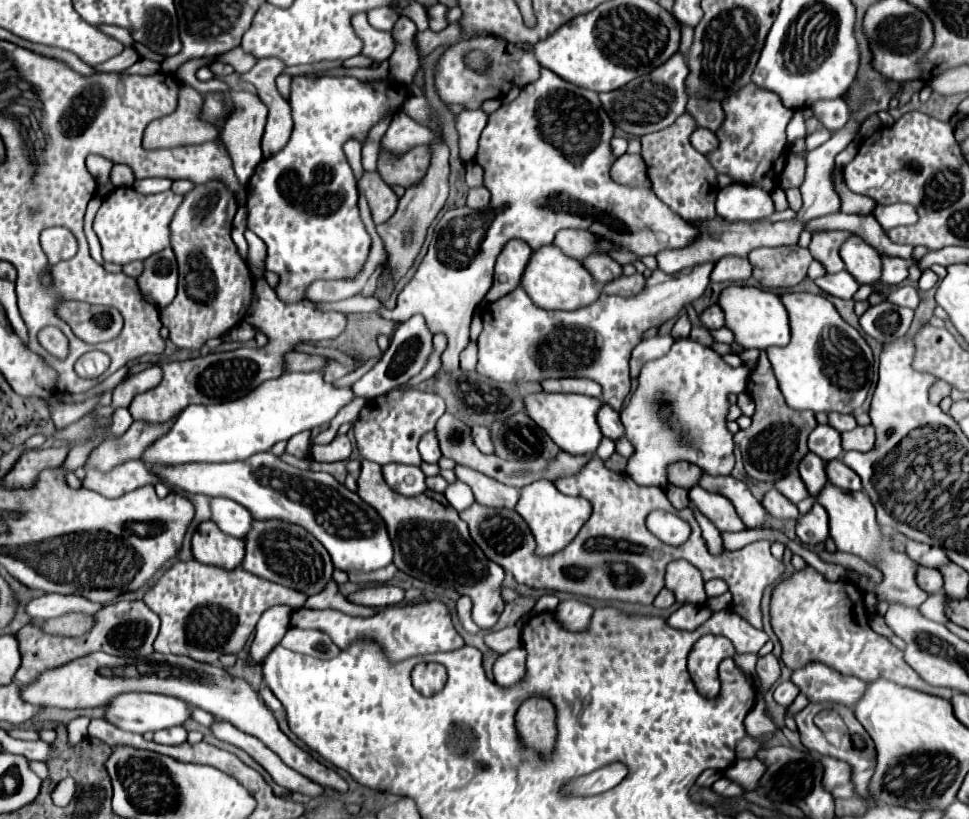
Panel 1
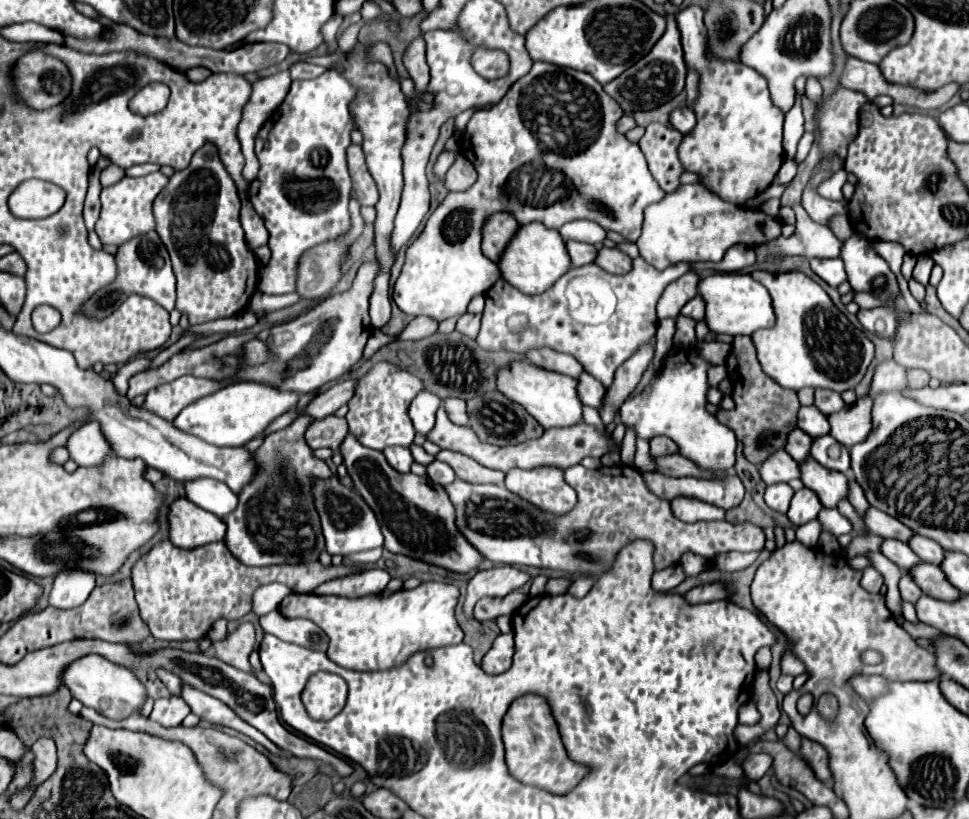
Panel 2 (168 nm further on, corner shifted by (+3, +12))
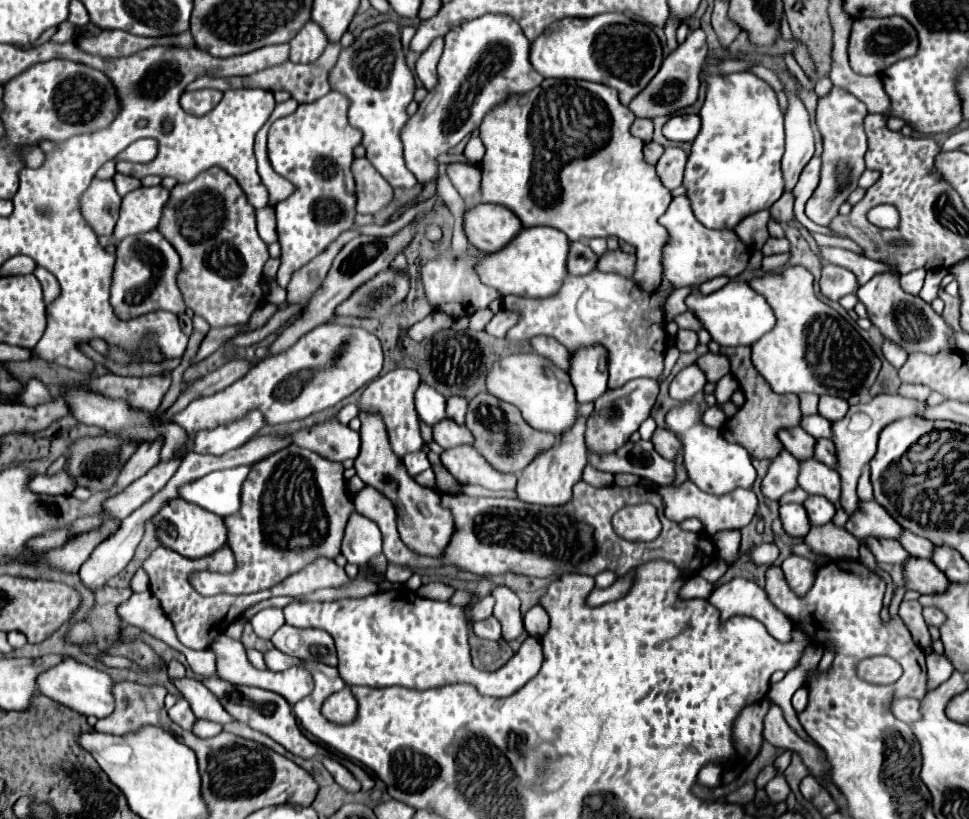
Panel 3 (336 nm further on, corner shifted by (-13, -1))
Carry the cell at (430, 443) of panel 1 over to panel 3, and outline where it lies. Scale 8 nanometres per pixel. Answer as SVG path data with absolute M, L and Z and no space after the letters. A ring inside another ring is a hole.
M420 382L420 390L416 390L416 412L428 426L432 426L446 418L446 398L436 394L426 382Z

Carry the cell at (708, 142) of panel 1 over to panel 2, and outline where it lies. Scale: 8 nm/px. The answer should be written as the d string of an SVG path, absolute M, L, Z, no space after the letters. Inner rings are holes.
M682 107L682 109L676 109L670 117L672 121L672 127L676 127L680 133L690 133L694 127L696 127L696 117L694 117L694 111L688 109L688 107Z

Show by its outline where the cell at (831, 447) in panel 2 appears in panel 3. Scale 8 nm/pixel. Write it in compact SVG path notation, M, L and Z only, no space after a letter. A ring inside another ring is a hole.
M818 438L816 440L816 454L814 458L830 468L836 468L836 450L834 450L834 444L832 440L828 438Z

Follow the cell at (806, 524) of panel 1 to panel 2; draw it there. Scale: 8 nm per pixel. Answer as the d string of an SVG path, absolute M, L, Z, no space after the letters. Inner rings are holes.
M800 489L800 491L794 493L792 503L790 503L790 509L788 509L786 515L788 515L788 519L796 527L800 527L800 525L816 519L820 509L822 509L822 505L820 505L818 495L814 491L810 491L810 489Z

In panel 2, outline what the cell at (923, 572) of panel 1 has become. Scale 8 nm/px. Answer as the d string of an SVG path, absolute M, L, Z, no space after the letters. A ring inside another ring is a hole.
M884 539L882 555L886 555L892 563L896 563L904 571L910 571L920 563L920 557L916 557L916 553L912 553L912 549L908 549L906 543L900 543L896 539Z

